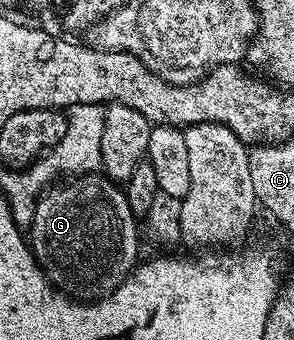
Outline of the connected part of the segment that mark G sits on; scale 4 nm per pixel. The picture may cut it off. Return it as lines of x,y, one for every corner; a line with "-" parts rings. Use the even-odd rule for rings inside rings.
102,173
75,176
64,182
67,182
64,186
56,185
40,193
29,227
31,252
39,261
43,273
56,287
68,288
67,286
73,285
76,274
79,278
95,278
97,285
104,286
102,289
110,292
122,284
124,278
140,261
139,230
135,227
137,217
130,210
129,200
124,191

